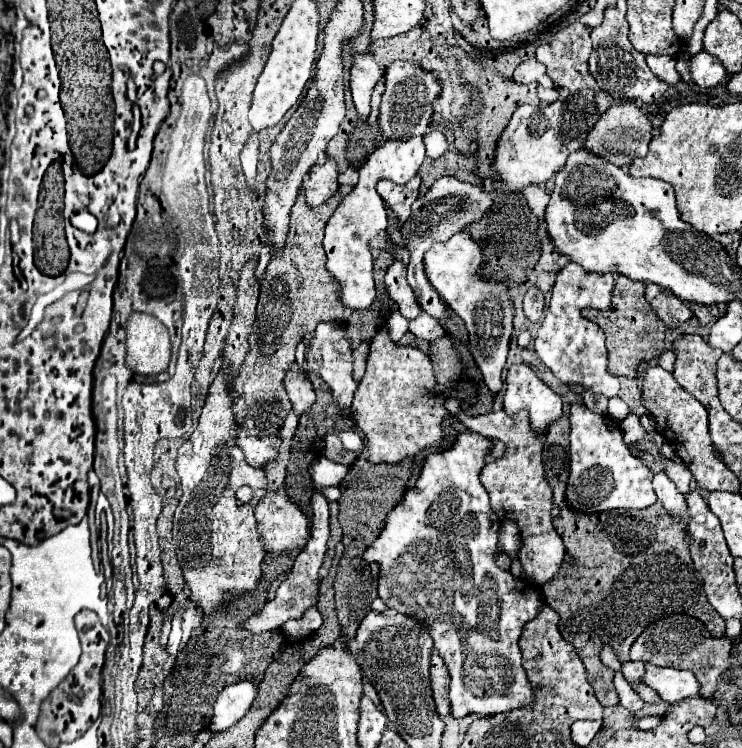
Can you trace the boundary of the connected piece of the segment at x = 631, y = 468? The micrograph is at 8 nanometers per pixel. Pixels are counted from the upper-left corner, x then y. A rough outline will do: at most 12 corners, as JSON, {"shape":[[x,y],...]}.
{"shape":[[570,408],[566,504],[648,508],[652,470],[610,416]]}

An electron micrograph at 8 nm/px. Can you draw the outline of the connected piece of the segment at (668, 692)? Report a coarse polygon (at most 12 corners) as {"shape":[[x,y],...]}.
{"shape":[[646,664],[642,676],[664,702],[700,696],[688,670]]}

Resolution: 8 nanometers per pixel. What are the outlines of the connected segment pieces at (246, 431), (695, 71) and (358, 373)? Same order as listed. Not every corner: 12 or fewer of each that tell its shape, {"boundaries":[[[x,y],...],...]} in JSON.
{"boundaries":[[[256,424],[238,428],[248,464],[264,468],[278,458],[278,436],[262,438]],[[700,52],[682,56],[690,62],[692,78],[702,88],[726,78],[722,62]],[[370,342],[354,350],[354,380],[364,376]]]}

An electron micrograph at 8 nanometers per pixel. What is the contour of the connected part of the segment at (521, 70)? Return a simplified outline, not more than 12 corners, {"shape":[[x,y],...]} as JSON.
{"shape":[[530,56],[516,72],[516,82],[536,82],[546,68]]}

